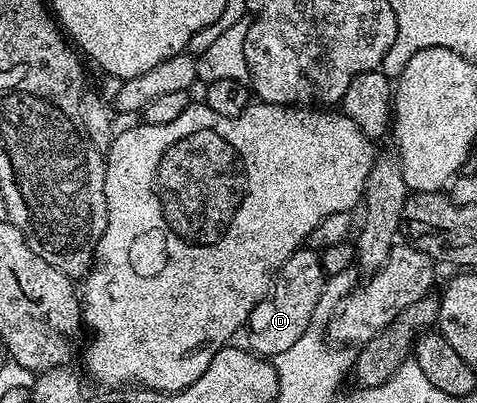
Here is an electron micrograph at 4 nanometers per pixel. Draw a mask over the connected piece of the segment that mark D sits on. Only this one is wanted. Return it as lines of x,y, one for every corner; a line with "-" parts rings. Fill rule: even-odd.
300,248
291,256
274,276
272,289
260,304
250,313
248,331
250,330
249,349
259,356
273,356
288,352
300,336
310,329
315,317
316,304
323,301
322,285
324,271
319,255
309,248

